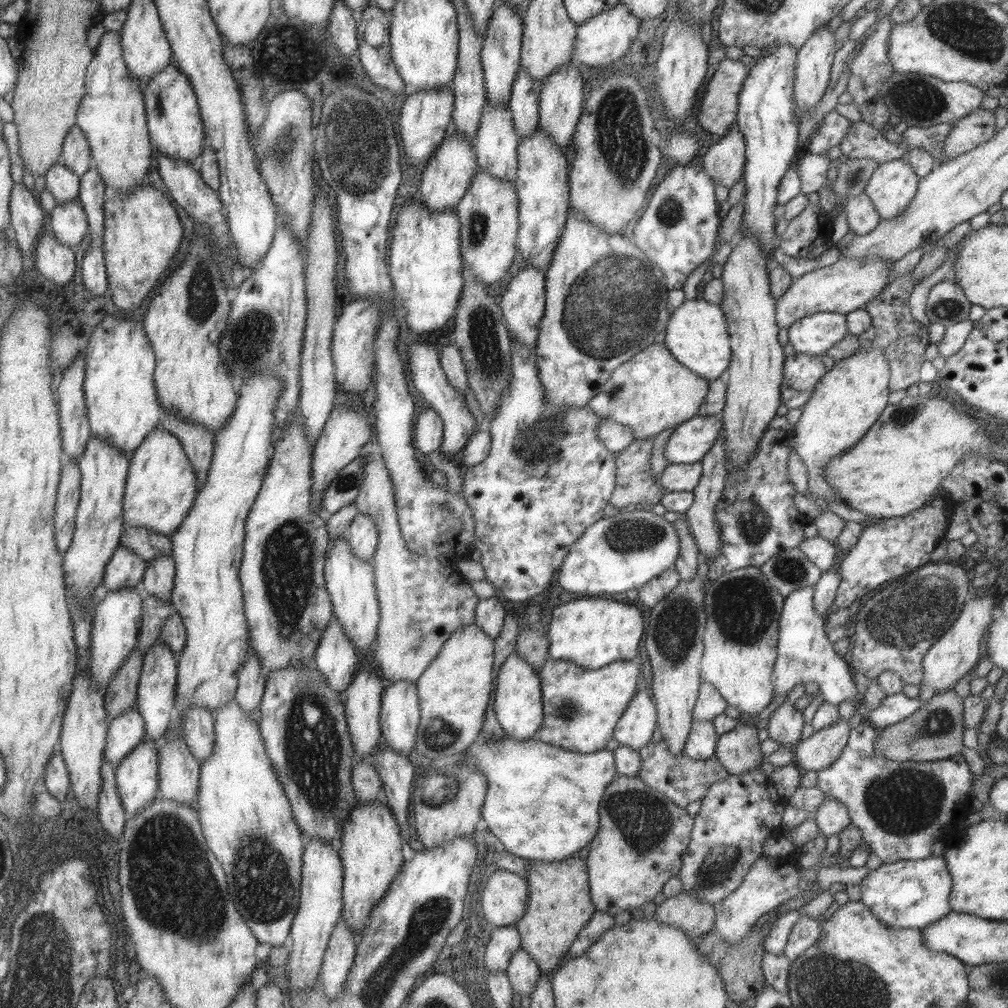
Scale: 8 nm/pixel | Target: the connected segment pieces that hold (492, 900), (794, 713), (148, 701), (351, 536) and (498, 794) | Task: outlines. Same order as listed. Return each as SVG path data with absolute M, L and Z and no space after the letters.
M500 869L492 872L485 883L481 903L487 921L496 927L516 924L527 907L529 890L525 877Z
M786 696L784 702L771 714L767 724L769 737L781 745L795 746L800 742L800 734L804 726L803 711L788 706Z
M160 640L152 643L150 648L143 654L143 669L138 684L138 698L136 707L145 720L146 736L159 743L167 733L170 724L170 712L175 705L176 686L177 686L177 665L178 656L167 645Z
M359 512L350 523L346 536L354 556L372 563L379 538L376 521L370 515Z
M508 735L499 739L478 739L463 752L462 757L465 764L477 766L486 777L487 793L481 808L483 830L496 835L510 854L528 860L564 860L578 855L581 848L588 847L600 826L601 798L610 781L618 775L614 753L610 750L572 752L533 738L517 741Z

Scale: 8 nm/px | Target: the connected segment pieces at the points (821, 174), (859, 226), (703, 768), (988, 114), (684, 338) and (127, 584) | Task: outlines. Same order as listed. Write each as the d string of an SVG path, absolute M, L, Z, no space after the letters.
M808 153L800 158L797 171L800 175L802 193L816 192L825 185L830 162L830 157L826 154Z
M865 192L848 201L845 214L849 222L849 230L858 236L868 234L881 221L872 200Z
M650 740L642 748L637 750L642 759L638 777L648 786L661 792L670 799L670 802L686 808L688 804L702 800L711 784L724 780L729 772L719 763L718 757L714 754L706 760L694 760L686 753L675 755L665 740L653 742Z
M976 108L968 116L953 122L952 130L944 142L943 154L947 160L952 160L990 141L998 132L995 112Z
M685 298L670 315L664 344L680 364L707 380L716 380L729 368L732 349L726 317L718 304L710 304L704 299Z
M120 545L104 570L102 591L134 588L144 578L145 572L146 562L132 550Z

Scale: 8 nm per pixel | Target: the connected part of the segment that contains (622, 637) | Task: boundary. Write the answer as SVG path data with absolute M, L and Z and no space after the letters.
M578 598L552 612L548 634L548 658L570 660L585 669L599 669L618 660L636 658L644 636L644 616L638 608L616 600Z

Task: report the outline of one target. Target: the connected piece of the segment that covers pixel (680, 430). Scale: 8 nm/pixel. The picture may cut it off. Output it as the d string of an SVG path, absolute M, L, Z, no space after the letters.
M721 415L693 416L679 424L665 446L665 457L670 463L692 464L701 462L722 432Z

